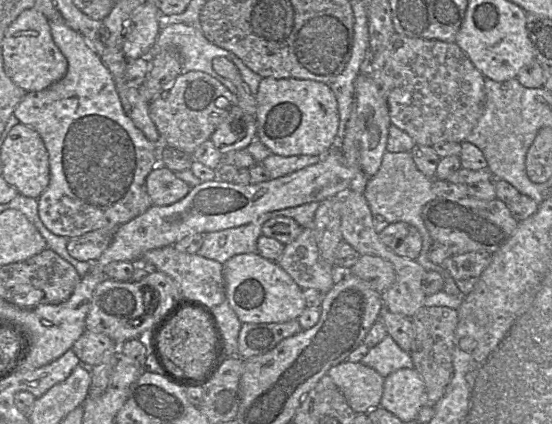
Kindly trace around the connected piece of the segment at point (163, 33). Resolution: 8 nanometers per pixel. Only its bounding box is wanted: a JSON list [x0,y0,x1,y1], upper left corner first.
[150,23,263,97]

